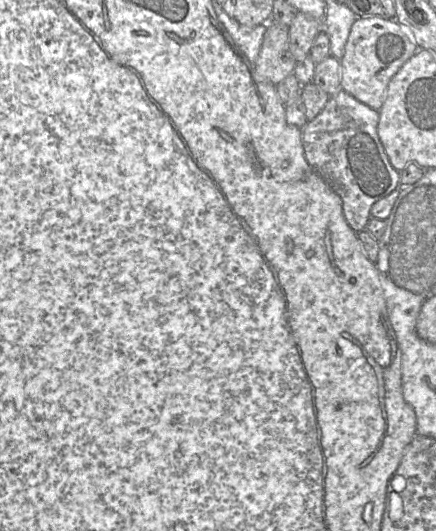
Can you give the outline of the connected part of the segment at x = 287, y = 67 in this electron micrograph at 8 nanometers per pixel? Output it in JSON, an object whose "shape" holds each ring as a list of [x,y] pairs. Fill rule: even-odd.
{"shape":[[[269,21],[266,27],[255,72],[260,81],[277,86],[293,73],[297,62],[289,52],[289,26]]]}

